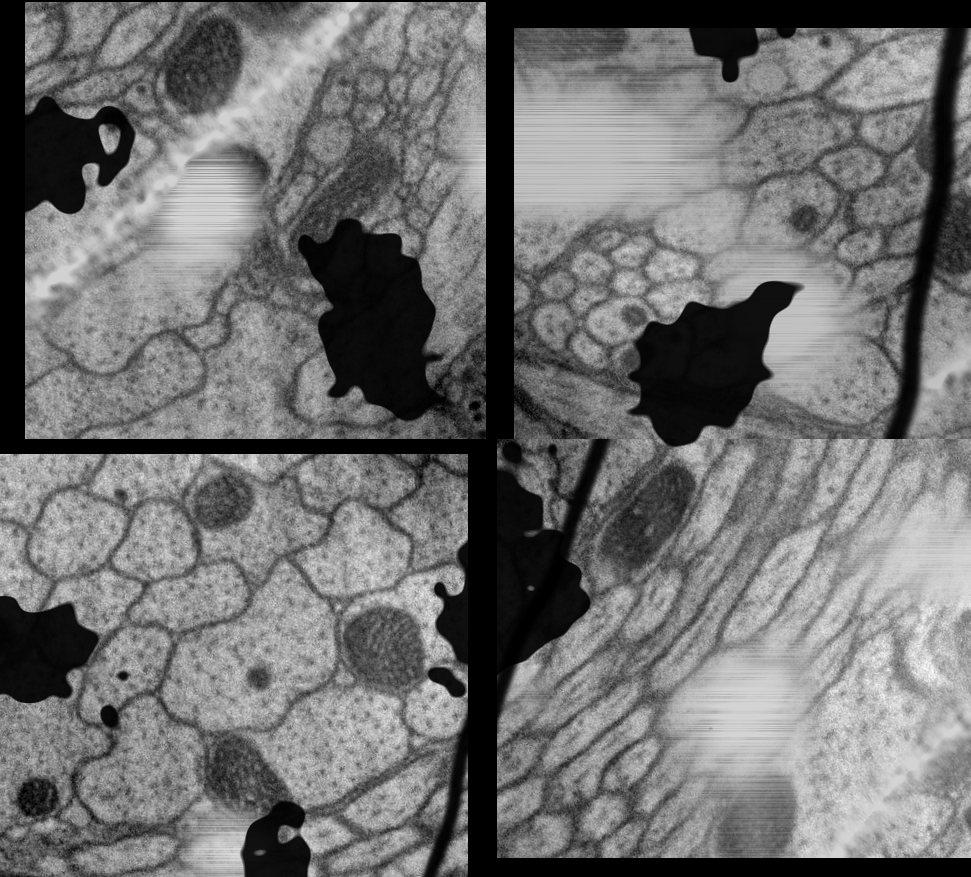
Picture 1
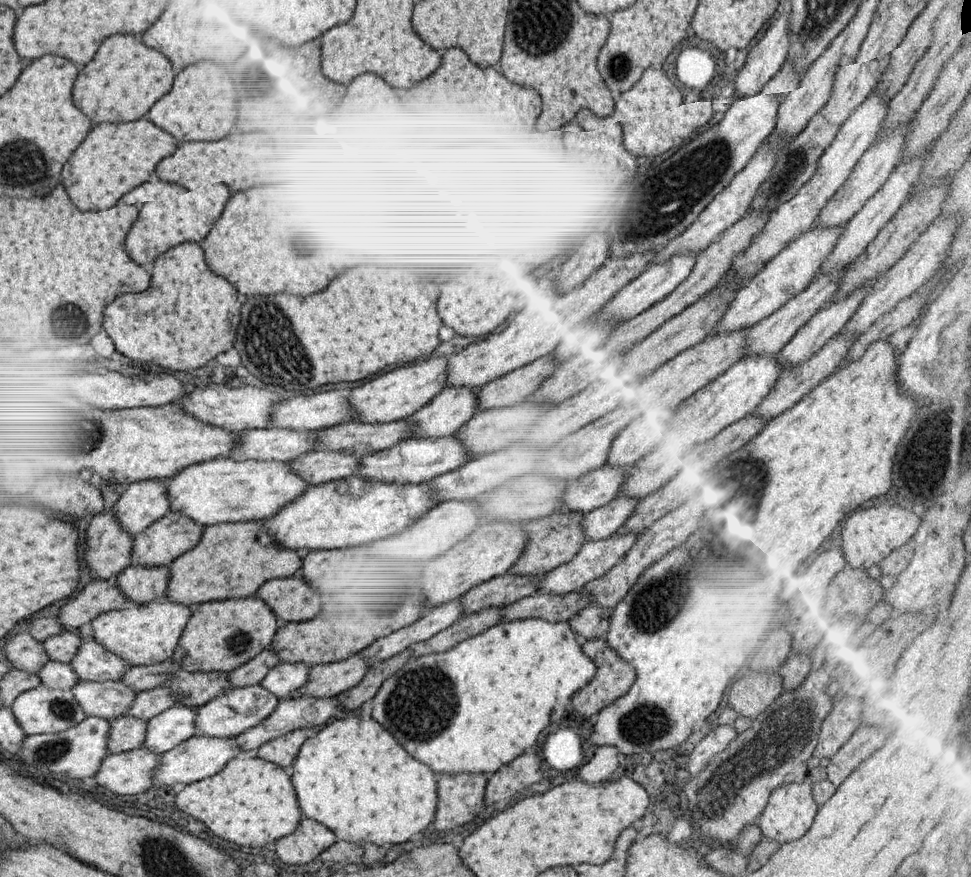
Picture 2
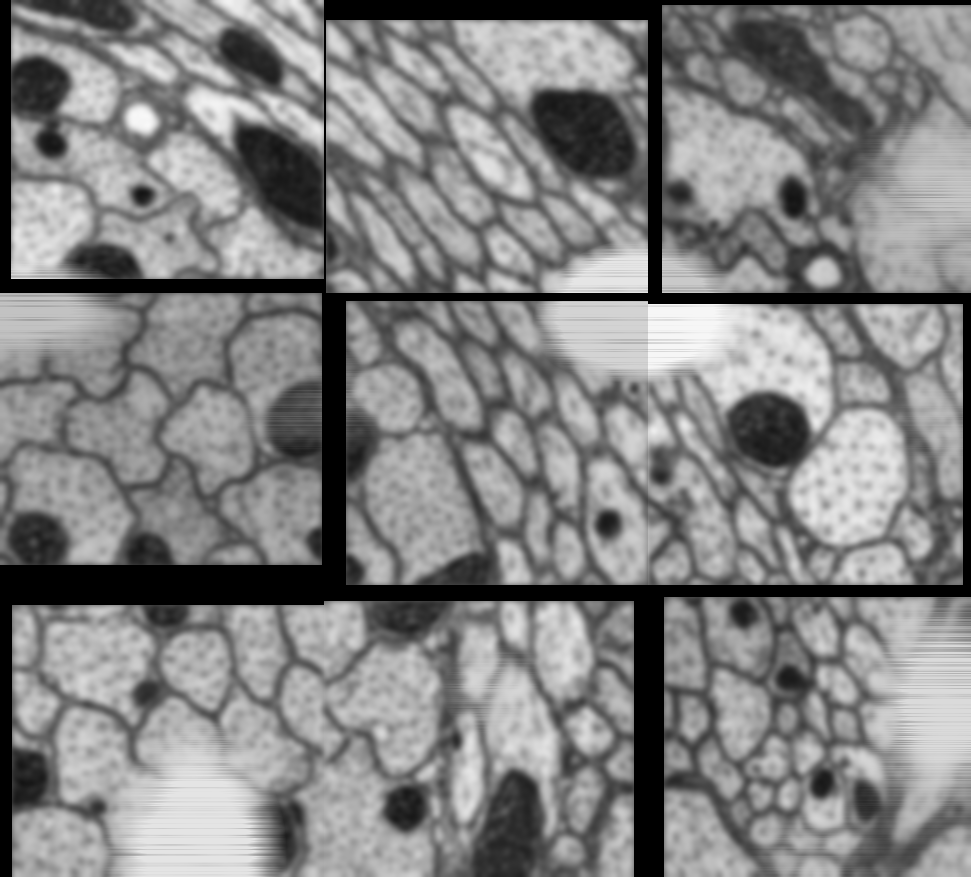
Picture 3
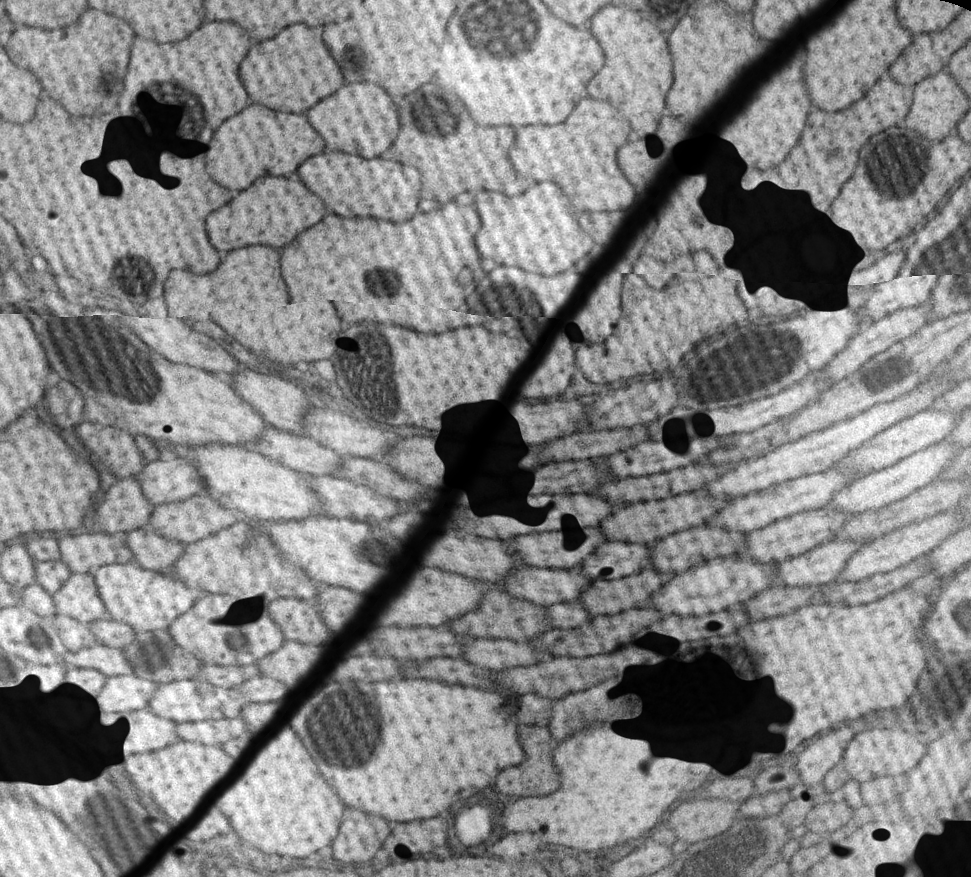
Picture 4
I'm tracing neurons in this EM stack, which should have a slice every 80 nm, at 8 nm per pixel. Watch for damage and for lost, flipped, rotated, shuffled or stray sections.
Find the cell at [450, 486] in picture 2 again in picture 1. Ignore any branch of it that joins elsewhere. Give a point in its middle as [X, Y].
[463, 854]

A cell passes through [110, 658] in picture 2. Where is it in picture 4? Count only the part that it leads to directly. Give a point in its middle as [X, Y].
[77, 599]

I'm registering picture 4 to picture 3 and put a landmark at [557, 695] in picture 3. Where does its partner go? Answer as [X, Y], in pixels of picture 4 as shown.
[229, 464]

